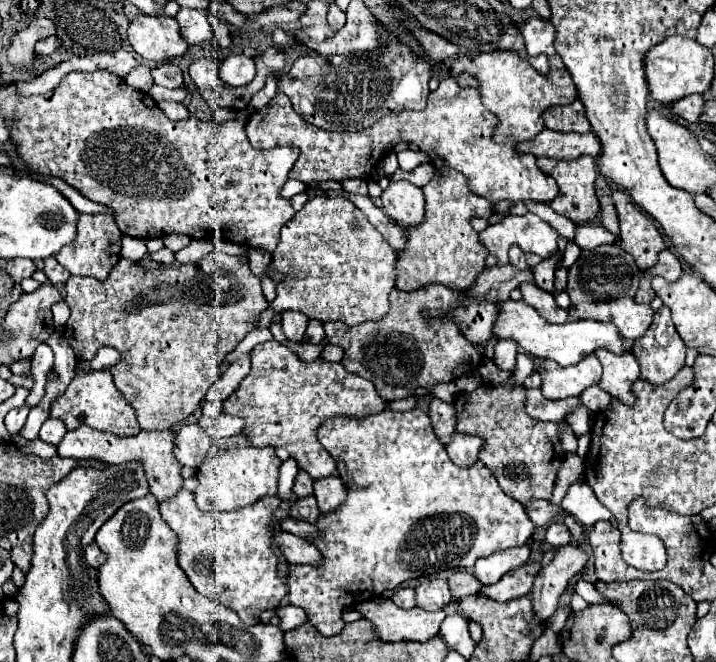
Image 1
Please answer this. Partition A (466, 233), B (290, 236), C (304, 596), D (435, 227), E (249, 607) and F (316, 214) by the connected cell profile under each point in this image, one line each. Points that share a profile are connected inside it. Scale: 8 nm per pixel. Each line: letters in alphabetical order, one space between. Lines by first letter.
A D
B F
C
E

